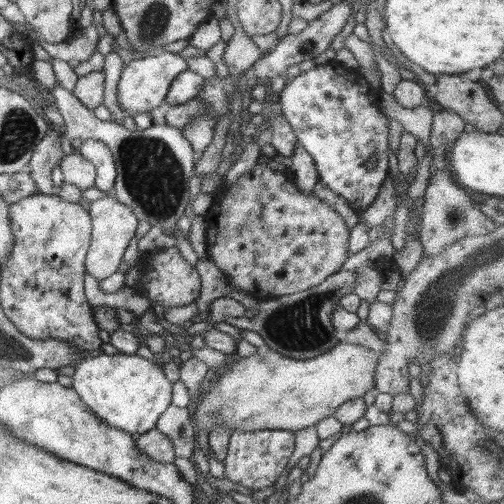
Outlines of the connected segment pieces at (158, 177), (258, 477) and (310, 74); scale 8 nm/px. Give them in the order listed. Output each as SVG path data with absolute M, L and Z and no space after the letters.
M59 83L50 92L58 112L64 118L66 130L63 135L68 140L101 140L111 150L114 165L118 168L112 188L113 196L130 208L138 220L145 220L151 226L159 226L167 232L175 228L178 220L184 216L186 206L194 199L190 194L190 177L194 175L196 163L193 148L181 129L153 124L147 129L130 131L114 121L98 119L94 111L86 108L73 92Z
M234 430L223 460L226 478L243 487L251 488L252 491L274 486L277 478L286 468L288 458L294 452L294 444L296 444L294 440L296 440L294 432L286 430L254 430L250 432Z
M329 62L290 78L279 97L283 116L316 165L319 178L328 188L342 196L356 212L366 210L378 194L385 178L392 171L388 158L388 117L379 107L378 91L362 76L360 69L334 68Z

